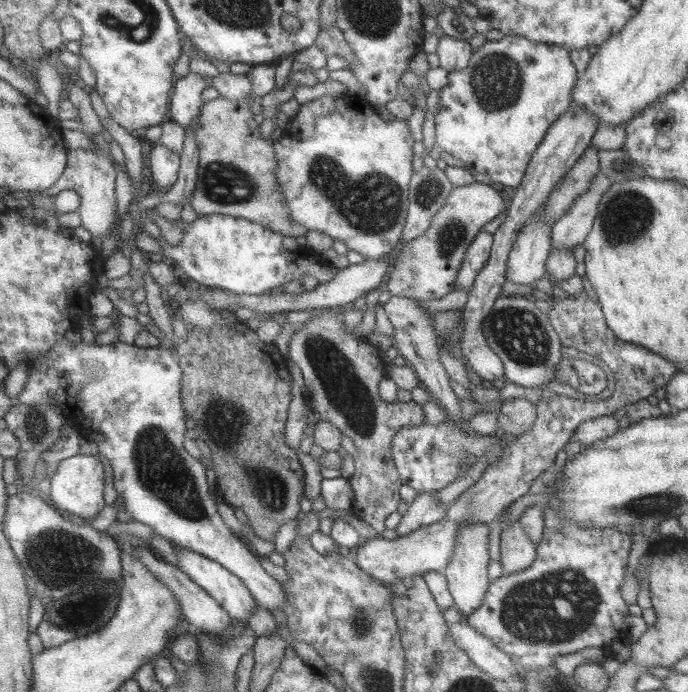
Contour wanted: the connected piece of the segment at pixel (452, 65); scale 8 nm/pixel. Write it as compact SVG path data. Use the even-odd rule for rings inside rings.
M444 35L439 40L436 54L439 56L441 67L447 71L455 71L465 69L470 65L473 48L467 39Z

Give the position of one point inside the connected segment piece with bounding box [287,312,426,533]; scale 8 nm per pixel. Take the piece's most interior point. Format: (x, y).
(343, 374)

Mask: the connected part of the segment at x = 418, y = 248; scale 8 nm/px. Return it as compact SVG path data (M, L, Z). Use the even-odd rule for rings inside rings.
M473 182L468 186L459 186L452 191L451 197L433 218L432 226L416 240L404 242L400 256L394 263L387 283L389 294L430 300L435 302L457 286L459 270L464 266L465 258L472 248L475 234L480 233L481 226L491 222L505 210L505 202L497 187Z

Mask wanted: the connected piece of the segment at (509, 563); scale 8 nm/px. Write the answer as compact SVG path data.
M519 518L500 532L499 562L502 572L515 574L531 565L536 558L536 545L527 538L525 530L519 526Z

